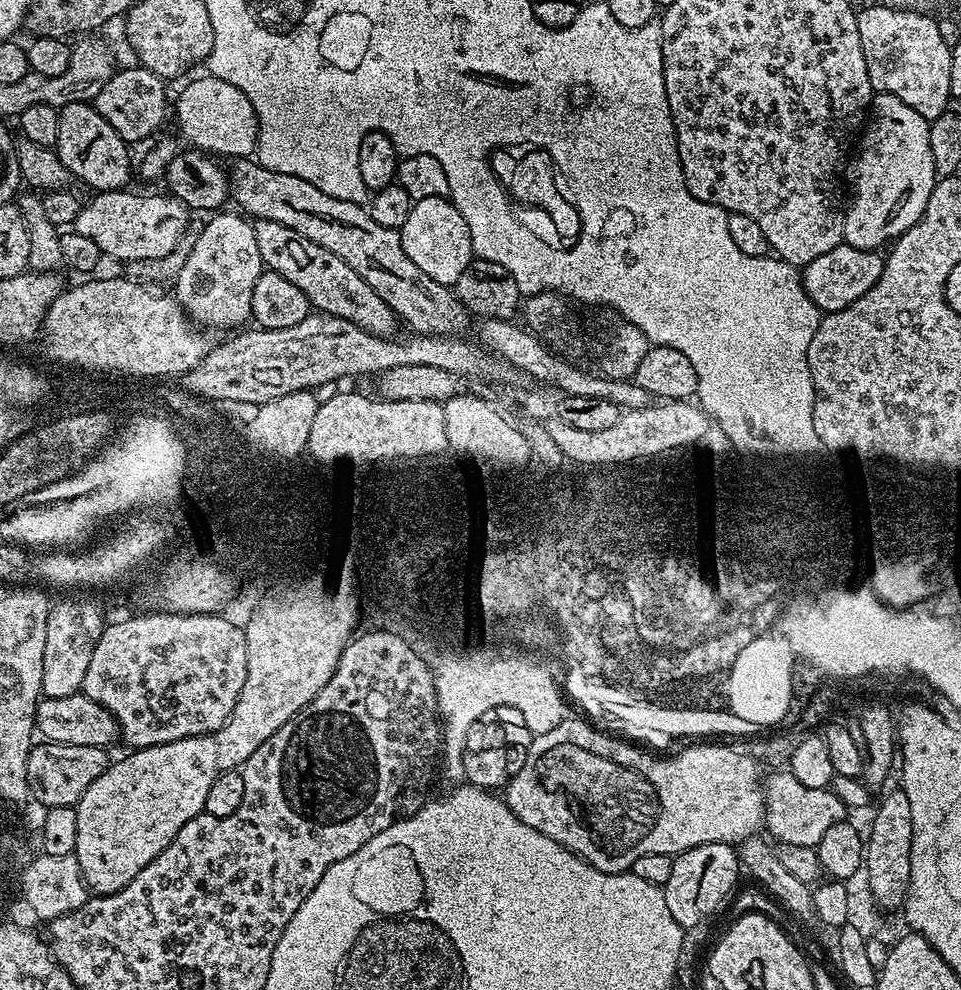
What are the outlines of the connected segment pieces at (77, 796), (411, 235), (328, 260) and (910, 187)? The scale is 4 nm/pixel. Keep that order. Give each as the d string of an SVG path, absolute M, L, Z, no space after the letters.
M37 743L28 752L26 778L31 799L44 804L45 809L58 806L73 807L90 790L90 782L108 769L109 753L98 746L70 746L69 744Z
M448 196L415 201L406 222L398 231L402 250L406 250L410 262L414 262L422 274L434 278L434 282L455 286L462 270L466 270L468 263L474 259L470 226L466 226L466 218L462 218L458 206Z
M253 219L251 225L265 269L282 274L282 278L294 282L294 286L306 294L309 305L315 311L346 318L346 322L354 322L354 326L375 336L392 338L397 335L398 317L395 310L386 306L384 299L365 280L358 278L358 274L354 274L354 270L350 270L350 266L346 266L338 254L322 250L318 242L302 238L302 234L282 226L282 222Z
M885 92L873 95L870 119L863 133L864 145L861 146L860 157L856 160L856 185L852 192L850 188L850 203L844 212L844 243L855 248L876 250L881 247L879 244L887 245L895 241L897 236L910 230L910 226L914 226L918 218L922 218L926 202L930 202L930 194L938 179L934 158L930 154L928 126L929 121L924 120L922 114L918 114L916 110L910 110L910 106L902 102L902 98L894 98Z

